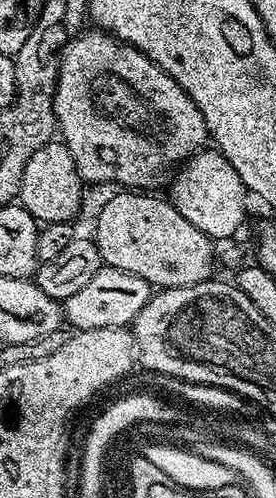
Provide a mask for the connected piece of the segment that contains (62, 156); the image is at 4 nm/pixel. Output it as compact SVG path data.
M56 138L41 146L33 158L29 158L29 166L25 166L25 178L21 178L21 190L18 203L40 225L71 222L76 218L79 207L83 204L85 185L77 174L77 166L73 162L73 154L69 154L62 139Z

